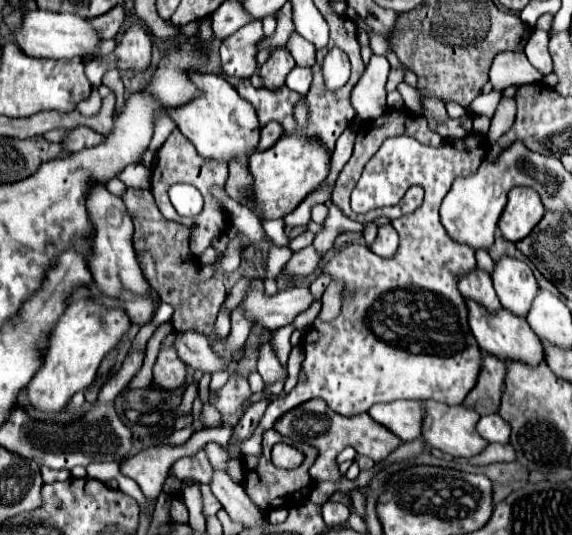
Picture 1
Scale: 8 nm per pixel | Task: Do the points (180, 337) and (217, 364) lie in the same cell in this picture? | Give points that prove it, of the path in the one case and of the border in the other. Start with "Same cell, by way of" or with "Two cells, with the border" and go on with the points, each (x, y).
Same cell, by way of (204, 352)

